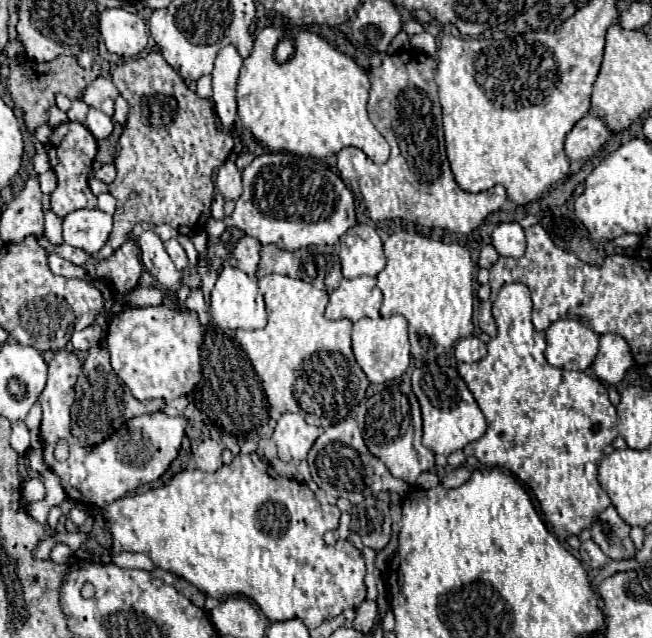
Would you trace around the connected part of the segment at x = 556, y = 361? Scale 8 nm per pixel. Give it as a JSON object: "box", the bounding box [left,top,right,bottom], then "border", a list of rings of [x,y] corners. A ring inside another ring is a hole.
{"box":[546,320,598,370],"border":[[[556,320],[546,330],[546,360],[562,370],[588,370],[598,354],[598,336],[580,320]]]}

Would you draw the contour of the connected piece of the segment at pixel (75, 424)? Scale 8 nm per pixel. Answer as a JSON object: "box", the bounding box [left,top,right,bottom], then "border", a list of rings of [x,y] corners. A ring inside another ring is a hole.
{"box":[72,344,146,446],"border":[[[96,344],[88,350],[84,360],[84,370],[76,382],[76,402],[72,406],[72,434],[86,446],[94,446],[118,430],[124,420],[146,414],[146,402],[136,400],[130,390],[118,380],[116,372],[110,366],[110,354],[104,344]]]}

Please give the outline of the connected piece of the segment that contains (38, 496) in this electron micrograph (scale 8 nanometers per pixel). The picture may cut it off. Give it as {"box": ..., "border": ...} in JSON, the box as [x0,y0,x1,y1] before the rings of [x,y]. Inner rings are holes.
{"box":[22,478,46,502],"border":[[[30,478],[26,484],[24,484],[24,490],[22,494],[26,496],[28,502],[38,502],[46,496],[46,490],[44,490],[44,484],[40,478]]]}

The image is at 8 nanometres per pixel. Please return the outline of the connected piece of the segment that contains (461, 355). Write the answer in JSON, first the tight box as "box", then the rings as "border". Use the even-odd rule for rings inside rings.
{"box":[454,336,487,362],"border":[[[468,336],[456,344],[454,354],[458,362],[478,362],[487,355],[487,346],[476,336]]]}

